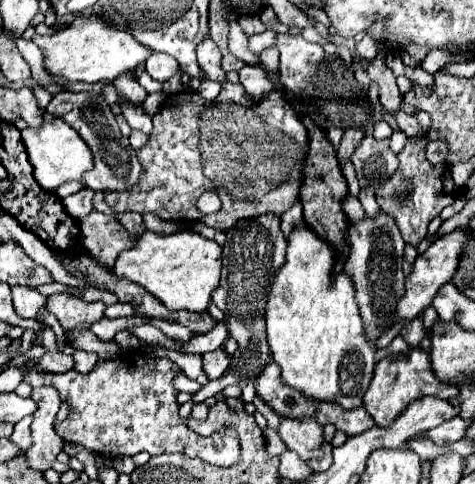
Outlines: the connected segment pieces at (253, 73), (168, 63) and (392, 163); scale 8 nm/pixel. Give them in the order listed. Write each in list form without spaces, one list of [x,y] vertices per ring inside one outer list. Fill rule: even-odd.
[[[245,66],[239,70],[239,78],[251,98],[261,98],[273,90],[273,84],[263,66]]]
[[[153,54],[153,56],[149,56],[149,60],[145,64],[145,70],[149,72],[149,76],[153,80],[165,82],[179,70],[179,64],[169,54]]]
[[[367,134],[355,148],[351,162],[361,186],[373,188],[379,188],[399,166],[397,156],[389,148],[389,138],[375,140],[371,134]]]

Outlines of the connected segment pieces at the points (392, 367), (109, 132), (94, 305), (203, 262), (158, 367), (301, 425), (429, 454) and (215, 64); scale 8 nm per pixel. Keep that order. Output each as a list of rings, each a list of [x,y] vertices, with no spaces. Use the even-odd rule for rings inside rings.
[[[415,346],[407,354],[387,356],[381,362],[377,362],[369,390],[363,396],[363,406],[371,414],[371,418],[375,420],[377,426],[389,426],[407,408],[407,404],[417,400],[417,398],[435,396],[435,398],[441,398],[441,400],[451,400],[457,394],[459,394],[459,386],[445,384],[445,382],[437,380],[435,372],[431,368],[429,352]]]
[[[61,92],[53,96],[49,108],[49,114],[65,120],[71,128],[79,132],[79,136],[87,142],[87,146],[93,152],[93,170],[85,172],[83,184],[91,190],[125,190],[131,188],[131,184],[125,184],[121,180],[121,164],[139,164],[137,152],[129,144],[129,138],[121,134],[115,114],[111,112],[109,104],[101,100],[101,94],[97,92]]]
[[[53,294],[47,300],[47,310],[57,316],[63,330],[89,328],[103,318],[103,302],[85,302],[73,294]]]
[[[145,230],[131,250],[117,256],[113,274],[143,286],[169,310],[203,312],[211,302],[211,292],[219,284],[221,246],[189,230],[181,230],[171,236]]]
[[[123,352],[115,360],[99,360],[95,368],[89,374],[79,374],[75,370],[69,370],[65,374],[51,374],[37,368],[37,362],[25,362],[23,366],[25,374],[23,380],[31,388],[39,386],[53,386],[57,388],[63,402],[69,404],[69,416],[61,424],[57,424],[57,434],[71,444],[79,444],[95,454],[101,454],[105,458],[123,458],[123,456],[135,456],[137,452],[149,452],[151,456],[163,454],[163,452],[181,452],[189,458],[201,458],[215,466],[231,466],[239,460],[239,440],[237,434],[231,428],[223,428],[217,434],[205,438],[195,434],[187,428],[187,424],[179,418],[179,404],[177,404],[177,390],[173,388],[173,378],[181,370],[177,364],[173,364],[167,358],[151,358],[143,352]]]
[[[283,416],[277,432],[285,442],[287,450],[297,452],[301,460],[321,456],[323,426],[317,424],[317,420],[293,420],[289,416]]]
[[[411,440],[409,444],[407,444],[407,448],[411,448],[413,452],[417,452],[419,456],[421,456],[421,460],[431,460],[431,458],[437,458],[439,454],[443,454],[445,452],[445,448],[439,448],[439,446],[435,446],[431,440]]]
[[[205,38],[197,46],[197,62],[209,80],[225,82],[225,72],[221,70],[221,52],[217,44],[213,44],[213,40]]]

